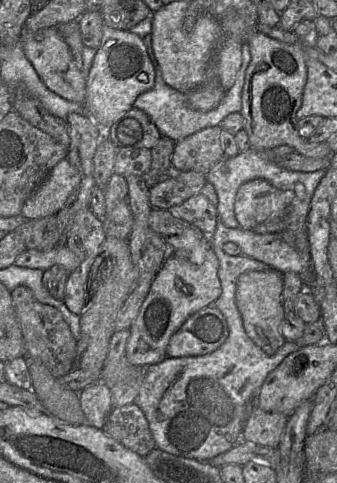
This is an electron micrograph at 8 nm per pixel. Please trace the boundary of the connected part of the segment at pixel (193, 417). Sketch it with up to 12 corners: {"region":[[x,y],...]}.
{"region":[[213,248],[229,335],[144,370],[134,402],[158,449],[201,462],[242,440],[267,356],[235,300],[272,267]]}

